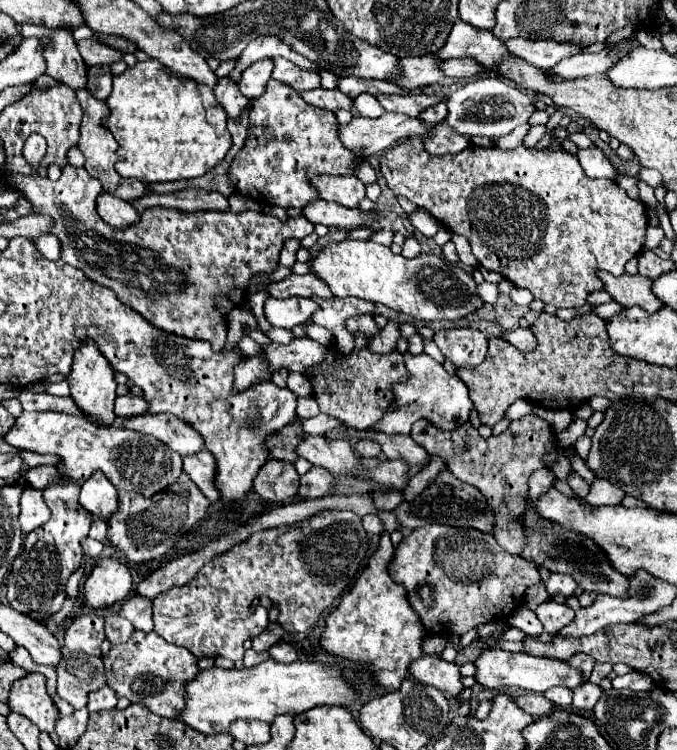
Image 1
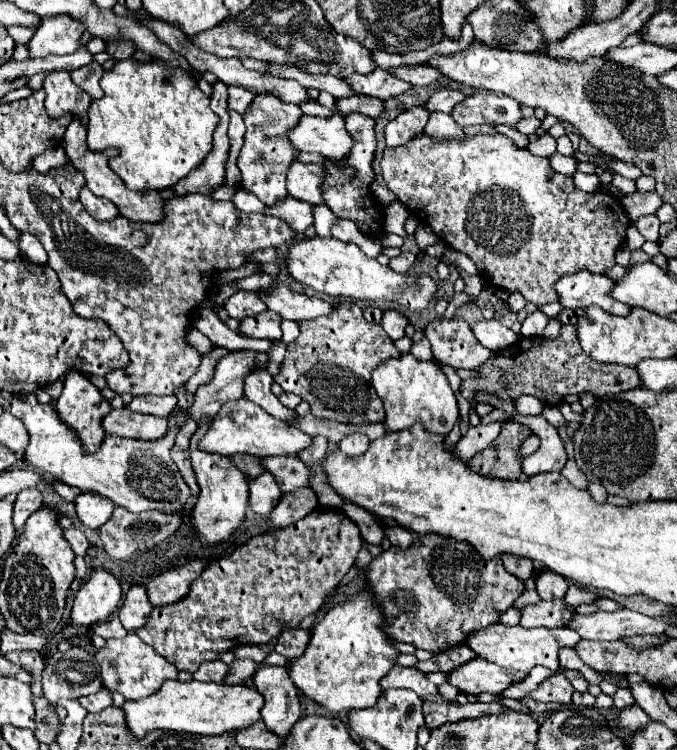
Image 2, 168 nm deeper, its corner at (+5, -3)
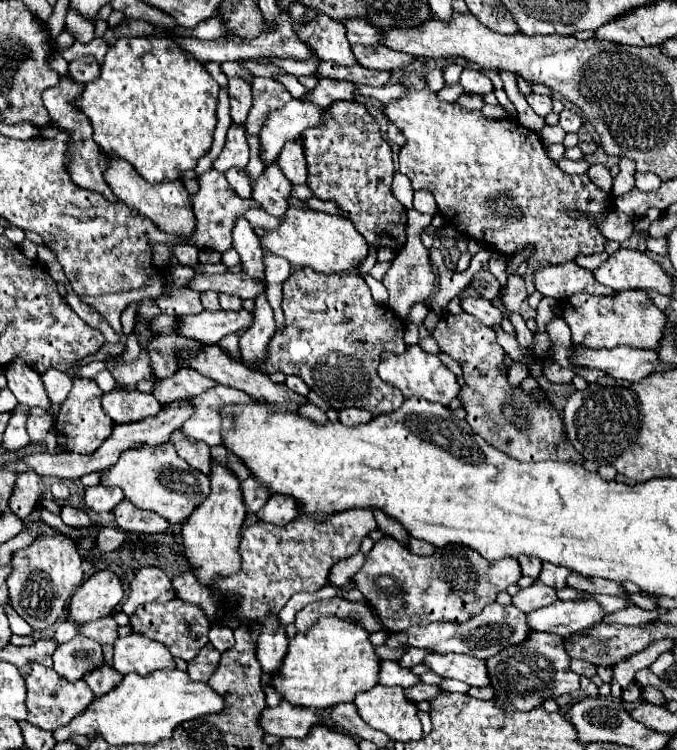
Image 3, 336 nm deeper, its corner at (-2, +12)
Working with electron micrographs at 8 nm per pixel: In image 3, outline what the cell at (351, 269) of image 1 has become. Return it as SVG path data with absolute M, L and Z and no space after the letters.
M295 209L287 211L281 227L275 231L257 231L261 235L261 247L271 253L287 259L297 267L311 267L319 273L347 273L363 265L369 255L369 247L363 235L357 233L355 225L345 217L333 217L313 209Z

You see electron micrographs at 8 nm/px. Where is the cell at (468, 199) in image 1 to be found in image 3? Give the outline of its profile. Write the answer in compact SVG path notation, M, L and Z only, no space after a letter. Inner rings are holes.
M413 71L413 73L407 73L407 77L405 77L403 83L409 87L409 95L403 97L403 99L399 99L399 101L385 103L385 115L387 115L389 121L395 123L395 125L403 131L403 135L407 137L407 143L405 143L405 145L401 147L401 151L399 151L399 171L409 177L413 189L425 189L425 191L431 191L431 193L433 193L441 215L449 221L451 227L457 229L459 235L465 235L465 237L469 235L469 237L475 239L477 243L481 243L481 245L485 245L487 249L497 251L497 253L501 253L501 255L505 255L505 257L515 257L515 255L521 253L523 249L531 247L531 255L527 257L527 261L545 261L545 263L551 263L551 265L555 265L555 263L565 263L565 261L575 261L577 255L593 255L593 253L603 253L603 251L605 251L607 239L603 237L603 233L599 231L597 225L599 225L599 221L601 221L607 213L611 213L611 211L615 209L613 193L601 191L587 175L569 175L569 173L561 171L559 165L547 155L547 151L545 151L545 147L543 147L539 135L537 135L535 131L529 131L527 127L523 127L519 121L515 121L515 119L497 119L497 121L493 121L493 119L487 119L481 111L465 111L465 109L461 109L461 107L457 107L457 105L453 105L453 103L443 103L443 101L439 101L439 99L435 97L433 91L427 89L425 77L423 77L421 73L415 73L415 71ZM569 211L579 211L579 213L583 213L583 215L579 215L579 217L569 217L569 215L567 215Z

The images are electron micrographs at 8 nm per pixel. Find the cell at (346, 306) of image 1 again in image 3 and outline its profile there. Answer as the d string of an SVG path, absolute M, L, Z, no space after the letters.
M245 271L237 273L225 273L225 275L197 275L191 283L191 289L203 293L203 291L217 291L217 293L231 293L239 295L241 299L255 299L257 295L267 291L265 279L251 279L245 275Z

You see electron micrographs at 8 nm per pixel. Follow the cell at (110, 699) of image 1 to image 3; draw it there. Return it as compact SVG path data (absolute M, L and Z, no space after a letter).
M103 665L101 669L95 669L95 671L87 673L87 677L83 677L83 681L89 685L89 689L93 691L95 697L101 697L103 693L109 693L111 689L115 689L115 685L119 685L121 679L123 679L123 675L109 665Z

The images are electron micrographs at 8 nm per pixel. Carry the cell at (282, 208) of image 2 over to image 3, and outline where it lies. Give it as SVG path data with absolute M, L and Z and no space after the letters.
M267 165L265 173L251 185L253 189L253 199L271 215L275 217L285 217L287 209L289 209L289 199L291 199L291 191L293 185L291 181L287 181L287 177L283 177L279 165Z

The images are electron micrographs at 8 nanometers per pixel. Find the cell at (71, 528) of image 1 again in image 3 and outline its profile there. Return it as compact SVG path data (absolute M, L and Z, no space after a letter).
M55 533L47 537L37 537L29 547L13 553L13 571L7 577L11 607L33 629L51 627L65 613L67 601L83 583L81 563L83 559L79 555L77 543L67 535Z

